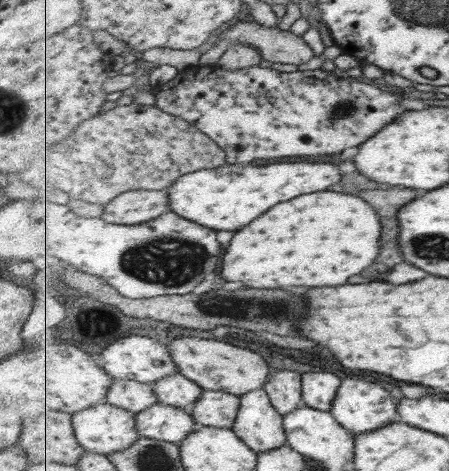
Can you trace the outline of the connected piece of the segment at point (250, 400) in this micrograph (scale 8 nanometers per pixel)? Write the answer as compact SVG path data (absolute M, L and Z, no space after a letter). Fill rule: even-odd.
M265 388L241 396L238 419L232 430L256 453L287 445L284 416L272 404Z

